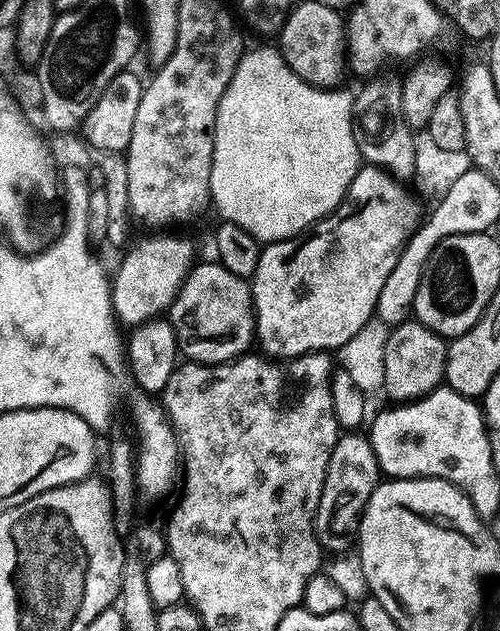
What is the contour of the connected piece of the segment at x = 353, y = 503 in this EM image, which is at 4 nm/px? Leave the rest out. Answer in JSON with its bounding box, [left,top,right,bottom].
[316,431,382,553]

